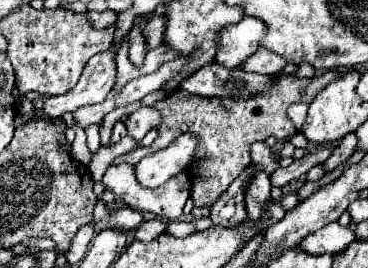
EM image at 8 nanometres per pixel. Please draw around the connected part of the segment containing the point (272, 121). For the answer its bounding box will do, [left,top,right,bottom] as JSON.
[113,70,340,206]

